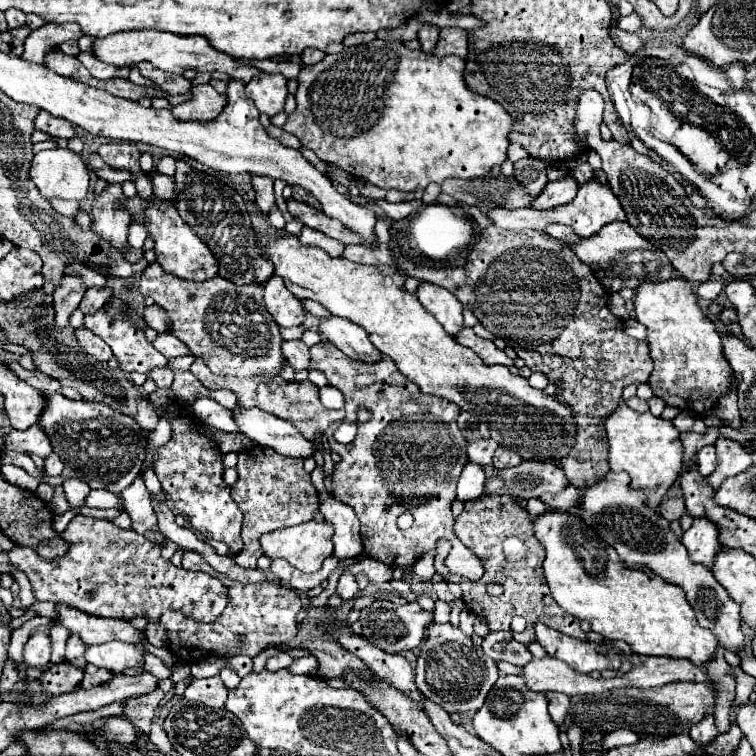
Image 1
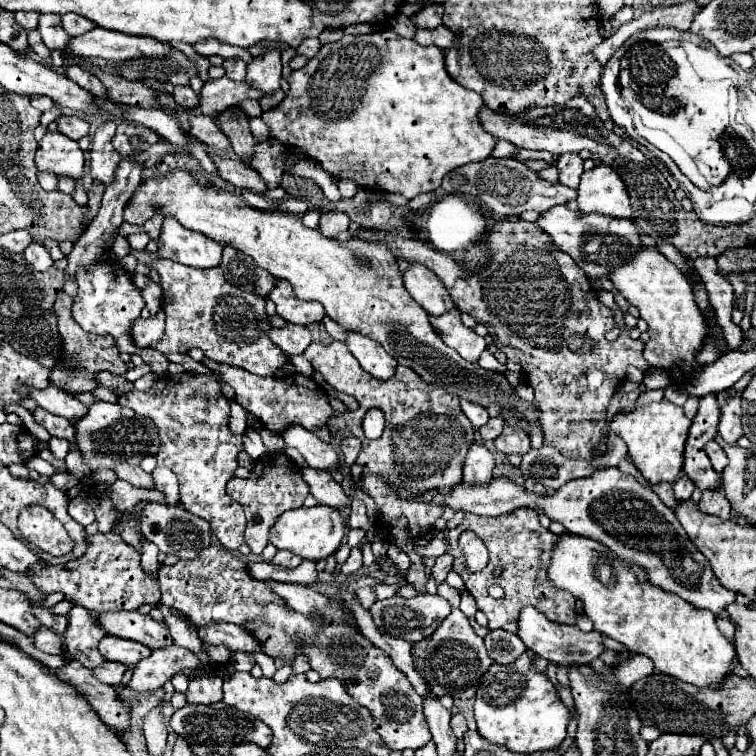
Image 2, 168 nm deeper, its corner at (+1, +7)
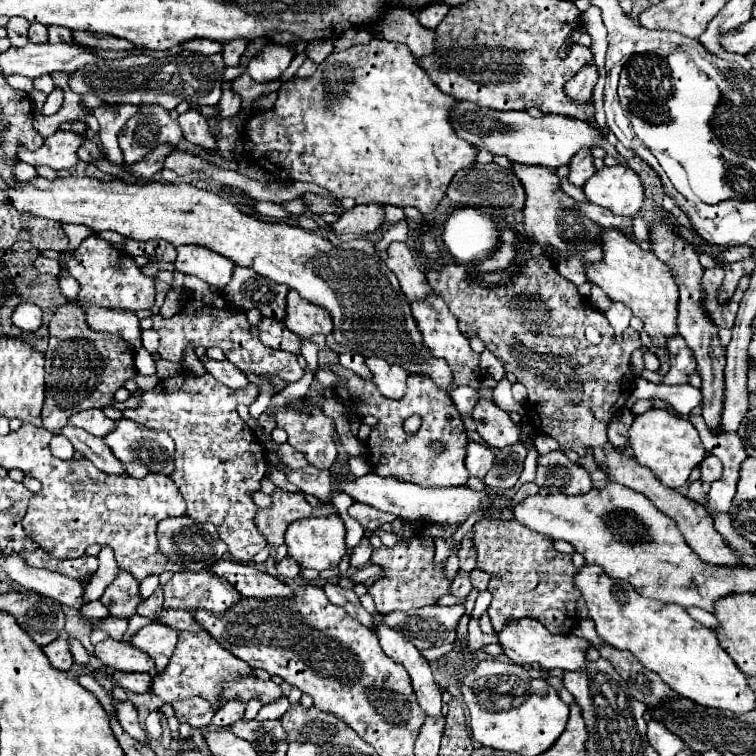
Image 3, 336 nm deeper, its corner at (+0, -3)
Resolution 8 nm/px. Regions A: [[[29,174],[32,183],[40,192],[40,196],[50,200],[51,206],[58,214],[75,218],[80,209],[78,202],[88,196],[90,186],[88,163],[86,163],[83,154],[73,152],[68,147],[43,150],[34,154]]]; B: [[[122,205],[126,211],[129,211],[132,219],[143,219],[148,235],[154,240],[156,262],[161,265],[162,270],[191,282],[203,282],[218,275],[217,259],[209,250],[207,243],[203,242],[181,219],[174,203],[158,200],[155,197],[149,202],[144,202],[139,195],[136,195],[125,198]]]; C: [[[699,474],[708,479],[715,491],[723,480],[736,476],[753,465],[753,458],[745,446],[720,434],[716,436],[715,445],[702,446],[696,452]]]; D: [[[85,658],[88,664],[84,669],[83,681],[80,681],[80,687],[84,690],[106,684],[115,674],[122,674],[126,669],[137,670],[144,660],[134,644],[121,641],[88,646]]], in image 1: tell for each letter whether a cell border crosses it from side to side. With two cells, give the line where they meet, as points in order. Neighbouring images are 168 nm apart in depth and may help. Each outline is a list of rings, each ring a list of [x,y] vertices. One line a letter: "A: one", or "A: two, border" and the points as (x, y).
A: two, border (50, 201), (53, 198), (62, 198), (77, 202)
B: one
C: two, border (714, 445), (717, 463), (715, 468), (706, 477)
D: two, border (88, 663), (105, 667), (114, 674)

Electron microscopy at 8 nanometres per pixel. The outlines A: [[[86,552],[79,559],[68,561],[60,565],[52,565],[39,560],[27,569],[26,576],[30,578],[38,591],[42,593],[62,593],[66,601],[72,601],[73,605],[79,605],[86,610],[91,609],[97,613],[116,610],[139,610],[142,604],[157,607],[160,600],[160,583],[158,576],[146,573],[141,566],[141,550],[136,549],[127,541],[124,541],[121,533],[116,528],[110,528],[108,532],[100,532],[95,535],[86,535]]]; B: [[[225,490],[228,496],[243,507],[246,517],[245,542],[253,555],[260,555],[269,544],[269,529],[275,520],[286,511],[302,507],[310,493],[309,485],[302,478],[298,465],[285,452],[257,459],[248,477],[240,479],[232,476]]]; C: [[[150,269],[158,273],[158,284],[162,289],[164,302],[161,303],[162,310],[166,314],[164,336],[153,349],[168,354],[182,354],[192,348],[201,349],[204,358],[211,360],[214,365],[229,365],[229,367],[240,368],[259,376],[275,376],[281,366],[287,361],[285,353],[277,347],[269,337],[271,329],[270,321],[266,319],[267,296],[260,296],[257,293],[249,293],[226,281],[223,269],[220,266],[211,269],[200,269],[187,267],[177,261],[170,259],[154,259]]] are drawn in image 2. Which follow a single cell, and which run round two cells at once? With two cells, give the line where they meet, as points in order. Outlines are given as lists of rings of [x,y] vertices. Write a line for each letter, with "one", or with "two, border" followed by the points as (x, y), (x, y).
A: one
B: one
C: one

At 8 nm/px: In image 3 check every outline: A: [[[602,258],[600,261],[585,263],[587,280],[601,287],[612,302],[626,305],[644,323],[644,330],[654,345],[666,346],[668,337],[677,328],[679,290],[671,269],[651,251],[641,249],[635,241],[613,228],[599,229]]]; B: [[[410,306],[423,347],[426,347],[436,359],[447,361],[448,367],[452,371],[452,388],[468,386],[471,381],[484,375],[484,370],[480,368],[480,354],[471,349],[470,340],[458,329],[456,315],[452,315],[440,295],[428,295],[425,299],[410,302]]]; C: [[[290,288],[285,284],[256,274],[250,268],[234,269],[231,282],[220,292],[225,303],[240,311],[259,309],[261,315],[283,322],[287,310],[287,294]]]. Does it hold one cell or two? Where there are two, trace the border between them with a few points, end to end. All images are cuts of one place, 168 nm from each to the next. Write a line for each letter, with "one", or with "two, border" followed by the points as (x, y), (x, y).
A: one
B: one
C: one

